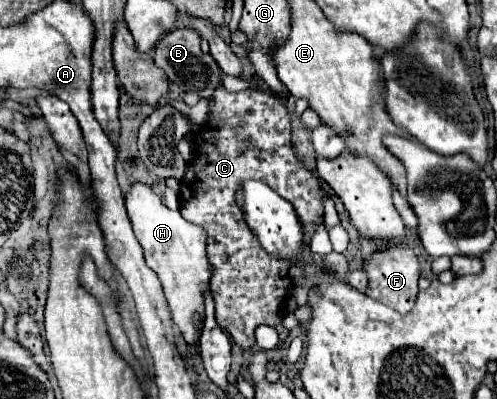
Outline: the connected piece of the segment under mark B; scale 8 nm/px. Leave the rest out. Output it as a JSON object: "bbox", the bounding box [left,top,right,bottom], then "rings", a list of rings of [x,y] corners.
{"bbox":[152,29,222,99],"rings":[[[172,29],[172,31],[168,31],[156,43],[152,57],[154,57],[156,67],[160,67],[166,73],[168,81],[178,85],[182,91],[192,91],[192,93],[198,93],[204,99],[210,99],[212,93],[216,91],[218,83],[220,83],[220,75],[222,75],[220,67],[216,65],[212,55],[204,55],[200,51],[200,37],[192,29]]]}

